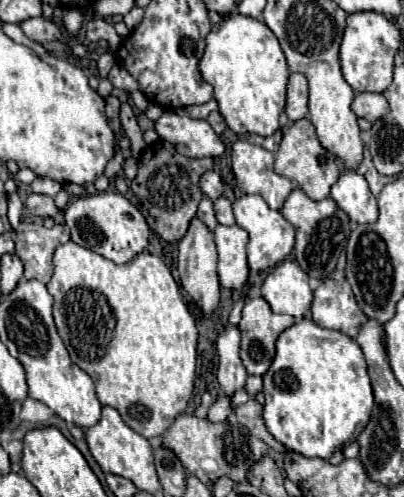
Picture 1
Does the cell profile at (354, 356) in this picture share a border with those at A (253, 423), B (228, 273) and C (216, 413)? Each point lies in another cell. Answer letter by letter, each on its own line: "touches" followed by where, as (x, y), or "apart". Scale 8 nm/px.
A: touches (266, 427)
B: apart
C: apart

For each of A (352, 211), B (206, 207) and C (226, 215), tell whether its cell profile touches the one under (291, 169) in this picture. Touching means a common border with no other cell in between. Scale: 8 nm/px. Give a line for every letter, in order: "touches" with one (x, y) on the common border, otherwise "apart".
A: touches (334, 183)
B: apart
C: apart

